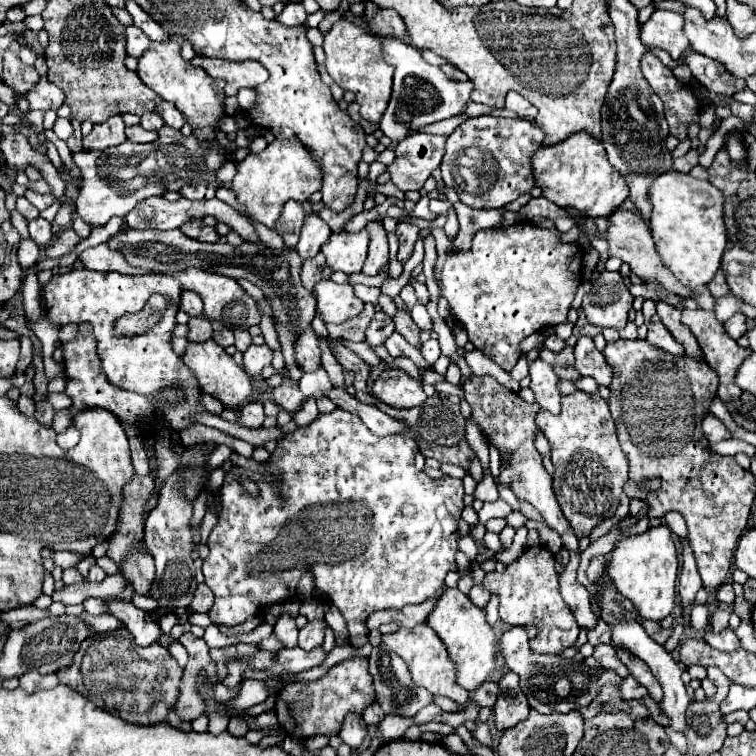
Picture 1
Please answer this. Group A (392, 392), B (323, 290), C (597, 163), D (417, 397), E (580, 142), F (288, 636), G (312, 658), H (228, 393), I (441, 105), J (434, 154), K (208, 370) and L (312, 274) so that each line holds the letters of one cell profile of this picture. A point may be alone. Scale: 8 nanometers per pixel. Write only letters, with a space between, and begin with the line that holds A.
A D
B
C E
F
G
H K
I
J
L

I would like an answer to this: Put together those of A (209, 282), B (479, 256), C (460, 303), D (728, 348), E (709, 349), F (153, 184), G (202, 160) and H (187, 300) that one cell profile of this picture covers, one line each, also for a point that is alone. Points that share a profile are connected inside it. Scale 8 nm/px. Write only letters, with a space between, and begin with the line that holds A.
A
B C
D E
F G
H

